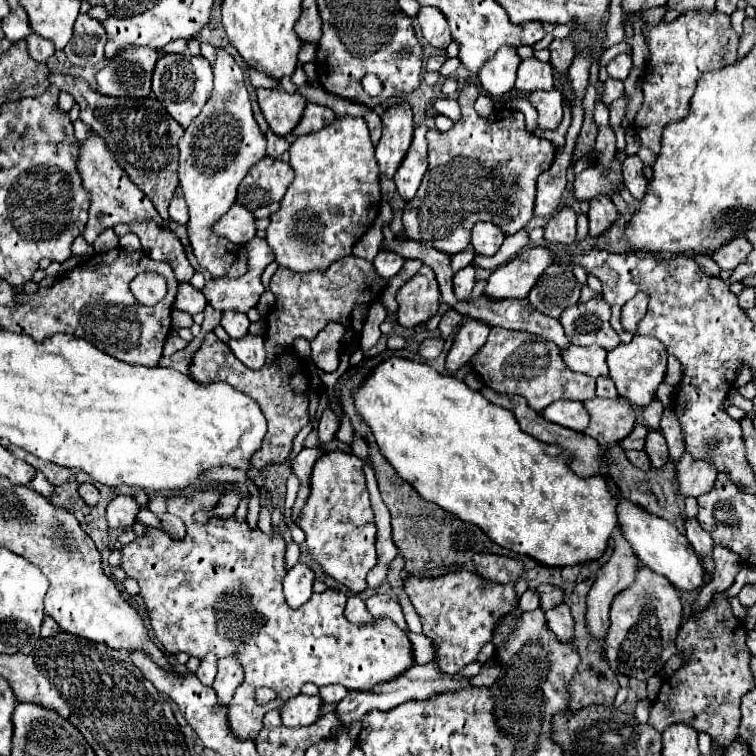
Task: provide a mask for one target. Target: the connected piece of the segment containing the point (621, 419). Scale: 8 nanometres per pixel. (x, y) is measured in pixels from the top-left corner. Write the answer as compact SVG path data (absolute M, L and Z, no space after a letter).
M592 398L584 402L586 410L590 412L590 424L584 430L586 436L594 438L602 446L620 444L624 436L636 424L636 412L632 404L622 398Z

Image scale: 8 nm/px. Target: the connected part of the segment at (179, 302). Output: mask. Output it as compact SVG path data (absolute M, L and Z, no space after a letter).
M180 282L178 284L178 296L176 296L174 308L194 316L194 314L198 314L198 312L202 312L206 308L206 298L190 282Z

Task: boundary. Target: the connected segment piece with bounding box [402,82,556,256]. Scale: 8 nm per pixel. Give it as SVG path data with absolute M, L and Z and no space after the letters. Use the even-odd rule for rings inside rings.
M466 82L458 96L462 108L460 120L456 120L448 132L428 130L430 166L418 194L406 204L402 216L408 238L450 256L468 248L464 228L470 230L476 222L492 222L506 236L522 230L534 216L536 180L552 166L556 156L556 148L550 140L526 130L522 112L506 110L494 118L480 120L474 110L476 94L476 84ZM504 166L508 166L508 170Z

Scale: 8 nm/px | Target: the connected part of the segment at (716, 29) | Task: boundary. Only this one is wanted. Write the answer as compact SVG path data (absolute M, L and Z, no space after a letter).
M690 10L680 14L674 22L660 22L656 26L644 26L644 36L648 38L650 60L646 66L646 76L642 82L644 102L634 118L634 130L642 146L650 148L654 154L660 152L662 130L670 120L680 120L688 112L688 102L694 94L696 80L706 70L720 70L738 60L738 40L730 24L730 16L714 12Z

